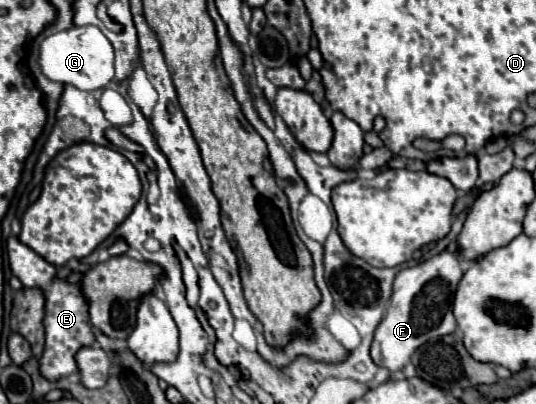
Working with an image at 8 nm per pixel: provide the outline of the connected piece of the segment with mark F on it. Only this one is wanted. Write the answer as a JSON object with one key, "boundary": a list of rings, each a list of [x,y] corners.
{"boundary":[[[444,249],[442,253],[414,267],[406,267],[398,271],[386,317],[378,325],[372,347],[370,347],[370,355],[376,365],[396,373],[410,361],[410,355],[428,339],[442,337],[456,329],[452,301],[454,301],[454,289],[458,287],[458,281],[462,279],[460,263],[462,263],[462,257],[458,249],[454,251]]]}

